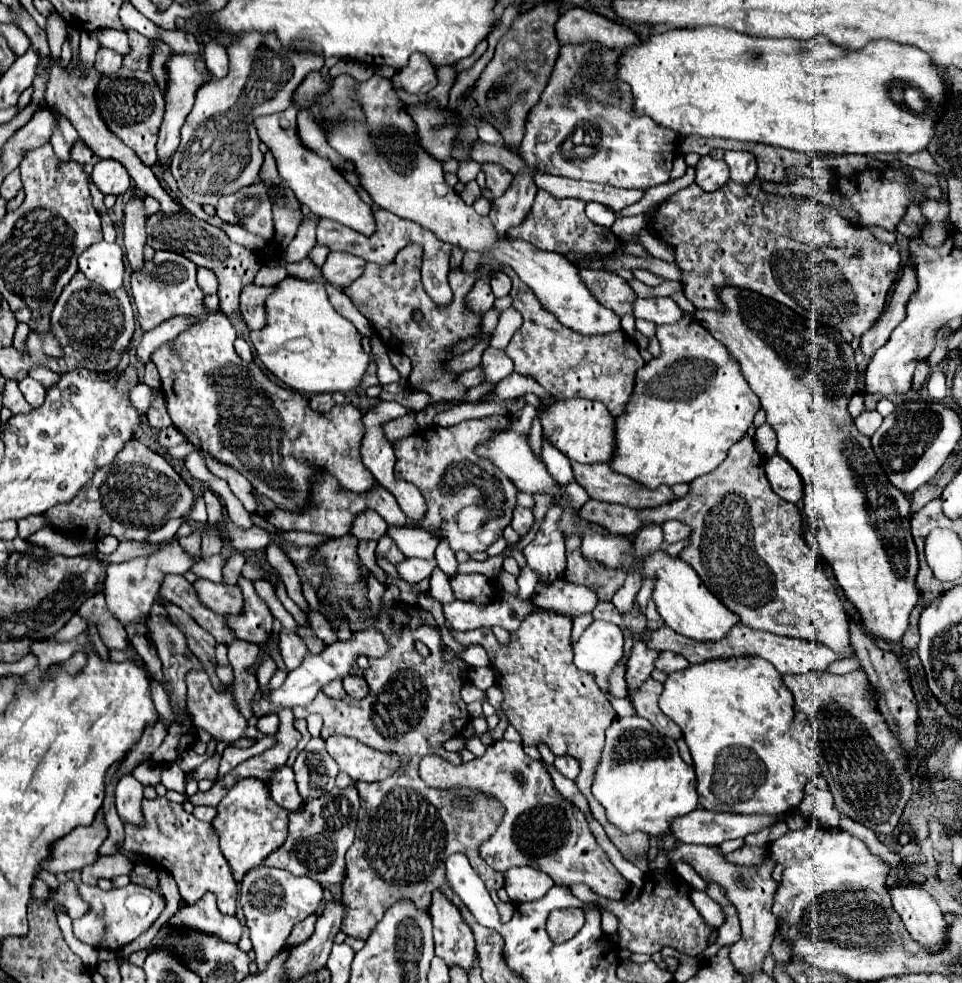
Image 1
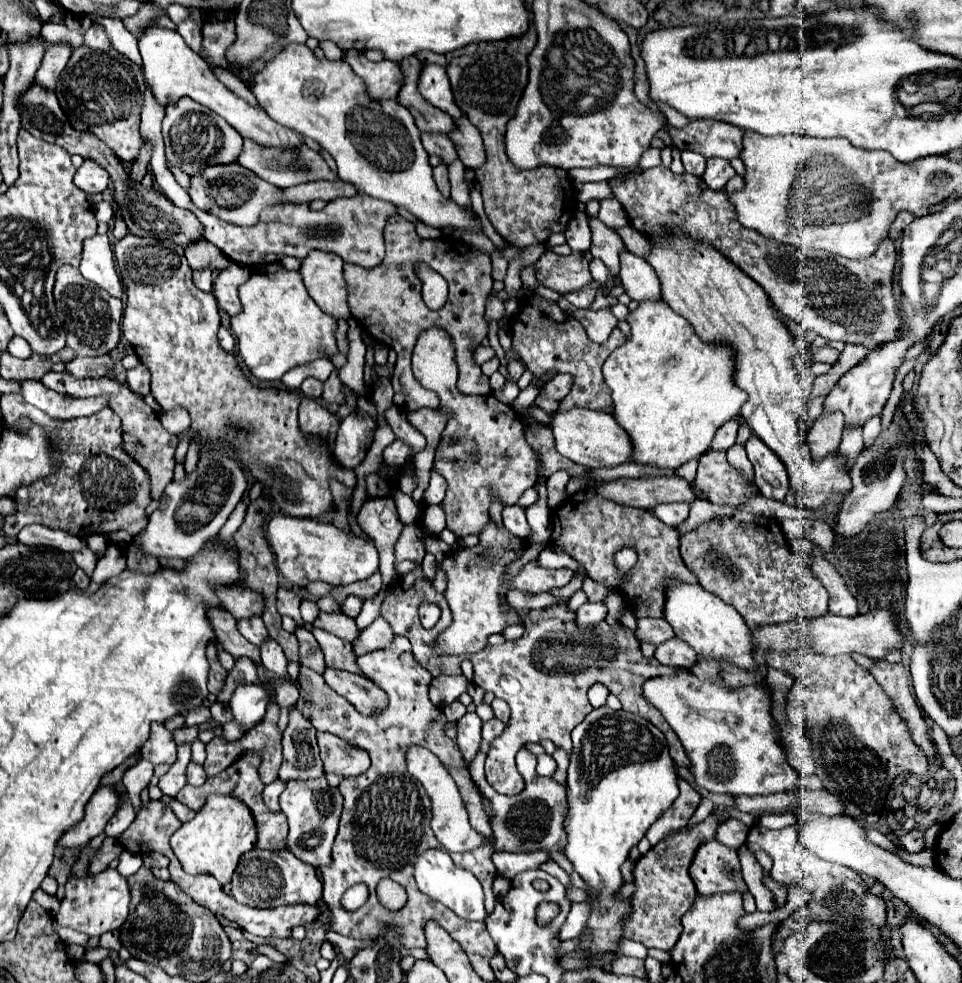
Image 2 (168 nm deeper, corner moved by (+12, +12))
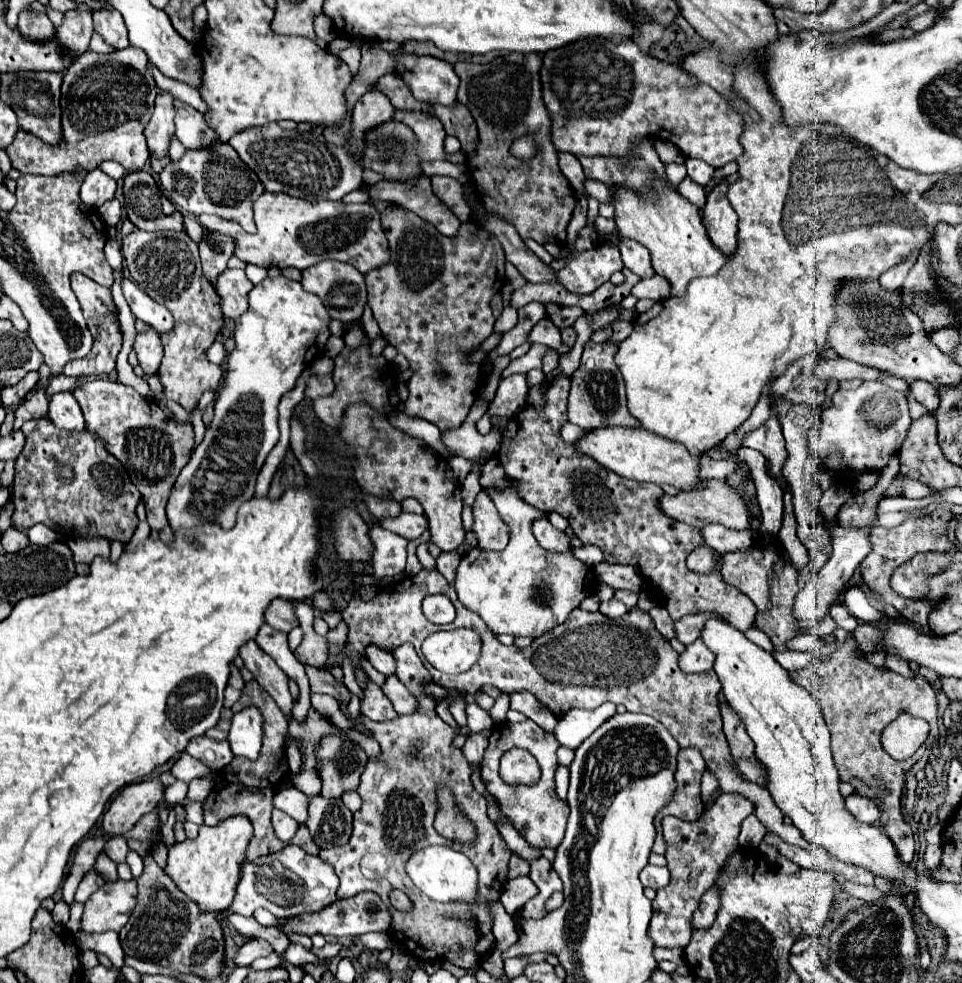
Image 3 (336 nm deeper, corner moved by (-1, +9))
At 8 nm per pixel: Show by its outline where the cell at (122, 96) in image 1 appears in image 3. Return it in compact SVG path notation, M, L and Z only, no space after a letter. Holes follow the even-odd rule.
M127 47L109 55L87 51L77 57L61 85L61 143L41 143L35 135L17 131L15 141L7 147L13 169L23 175L57 177L77 169L91 171L107 159L121 163L127 173L143 169L149 161L143 131L151 119L157 95L157 85L147 65L149 57L139 47Z

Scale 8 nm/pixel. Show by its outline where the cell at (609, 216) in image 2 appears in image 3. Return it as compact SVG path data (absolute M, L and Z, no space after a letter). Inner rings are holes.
M585 179L583 189L589 197L595 197L599 203L609 203L611 201L611 191L607 189L605 183L599 183L595 179Z

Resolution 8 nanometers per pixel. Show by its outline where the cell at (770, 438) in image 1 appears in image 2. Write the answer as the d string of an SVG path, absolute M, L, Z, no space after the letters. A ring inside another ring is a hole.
M742 444L732 446L732 448L728 450L728 462L730 462L734 468L738 468L740 472L744 472L744 474L752 480L752 464L750 464L750 460L746 458L746 446L742 446Z

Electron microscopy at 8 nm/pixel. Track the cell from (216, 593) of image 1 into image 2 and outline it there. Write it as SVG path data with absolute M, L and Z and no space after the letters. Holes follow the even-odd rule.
M220 586L216 588L216 596L222 602L222 606L236 618L250 618L256 614L262 614L264 600L258 592L242 586Z

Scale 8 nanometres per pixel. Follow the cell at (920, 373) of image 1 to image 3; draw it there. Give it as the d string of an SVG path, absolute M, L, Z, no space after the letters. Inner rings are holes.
M913 381L911 383L911 389L913 389L913 395L915 395L915 399L927 409L927 411L937 411L937 407L939 407L939 393L937 393L937 389L935 387L931 387L929 383L925 383L925 381Z

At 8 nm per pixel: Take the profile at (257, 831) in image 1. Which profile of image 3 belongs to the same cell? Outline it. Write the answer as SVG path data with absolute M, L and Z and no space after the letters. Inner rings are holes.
M243 815L229 817L217 827L203 825L197 839L185 839L169 849L169 859L165 873L177 883L189 899L201 907L201 911L223 911L231 905L235 897L235 887L241 879L241 865L245 859L245 849L253 837L253 825Z

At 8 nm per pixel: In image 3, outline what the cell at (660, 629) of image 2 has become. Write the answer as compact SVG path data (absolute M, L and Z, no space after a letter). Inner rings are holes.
M707 611L707 613L697 613L697 615L685 615L683 619L679 619L679 621L675 623L677 639L679 639L681 643L685 643L685 645L693 643L695 639L699 639L701 627L705 627L705 621L711 619L711 617L723 619L723 617L719 617L717 613L709 613L709 611Z

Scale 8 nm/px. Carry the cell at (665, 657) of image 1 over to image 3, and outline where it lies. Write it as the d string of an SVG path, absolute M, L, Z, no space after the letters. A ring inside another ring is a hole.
M701 639L687 645L685 653L679 657L679 667L687 673L701 673L713 667L713 651L709 651Z

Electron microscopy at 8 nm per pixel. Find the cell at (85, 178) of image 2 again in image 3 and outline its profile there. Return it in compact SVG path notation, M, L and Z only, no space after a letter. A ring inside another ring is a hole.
M93 169L85 175L85 181L81 185L81 201L89 207L101 207L105 201L113 199L115 195L115 187L117 183L107 175L103 173L101 169Z

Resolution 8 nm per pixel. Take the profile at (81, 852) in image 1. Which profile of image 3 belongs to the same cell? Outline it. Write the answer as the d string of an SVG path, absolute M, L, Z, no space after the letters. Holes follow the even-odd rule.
M147 779L123 787L119 795L111 801L111 807L103 815L103 829L107 835L127 833L141 815L153 811L159 801L163 801L165 785L159 779Z

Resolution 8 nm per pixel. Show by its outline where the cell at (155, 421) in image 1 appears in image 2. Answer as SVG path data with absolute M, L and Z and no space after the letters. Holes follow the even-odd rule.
M140 362L136 368L128 370L126 382L128 382L128 388L132 388L132 392L136 392L138 396L146 396L150 392L150 372L148 372L148 368Z

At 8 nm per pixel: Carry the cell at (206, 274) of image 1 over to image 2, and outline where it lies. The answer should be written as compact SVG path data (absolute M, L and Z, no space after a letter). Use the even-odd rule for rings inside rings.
M196 242L192 248L188 246L186 258L193 271L200 270L200 268L212 268L214 272L222 272L231 263L221 250L206 242Z

